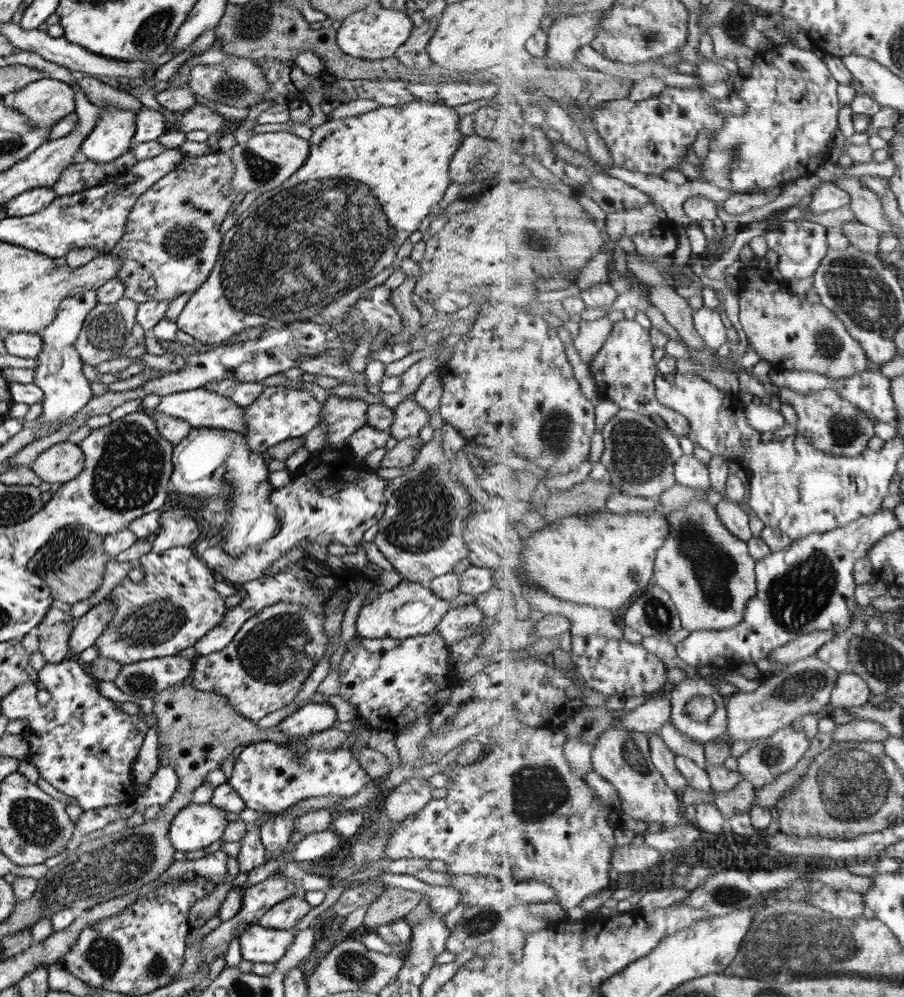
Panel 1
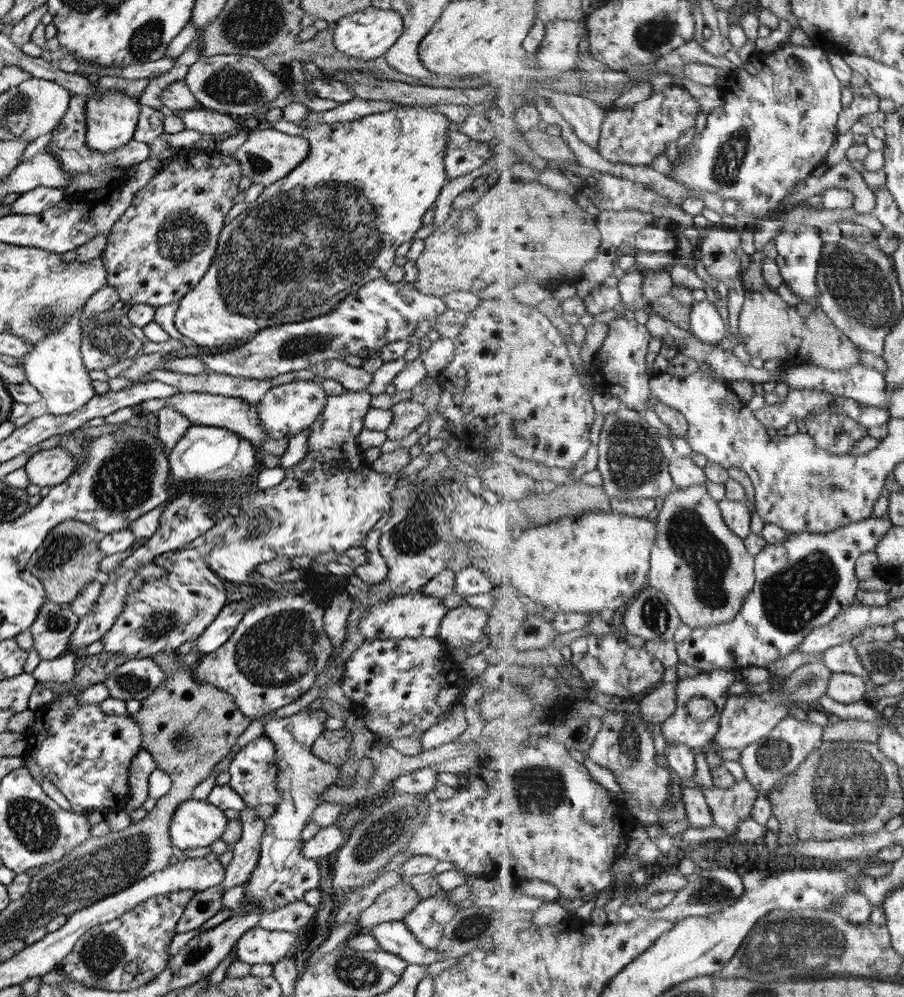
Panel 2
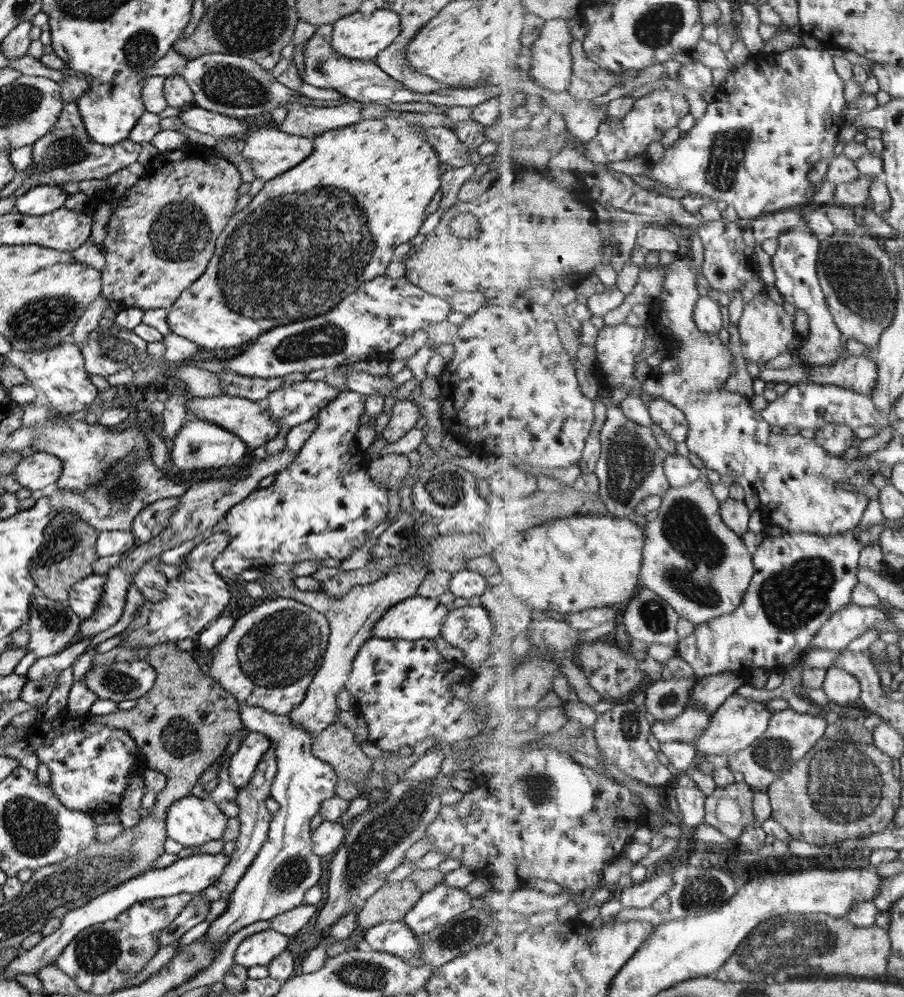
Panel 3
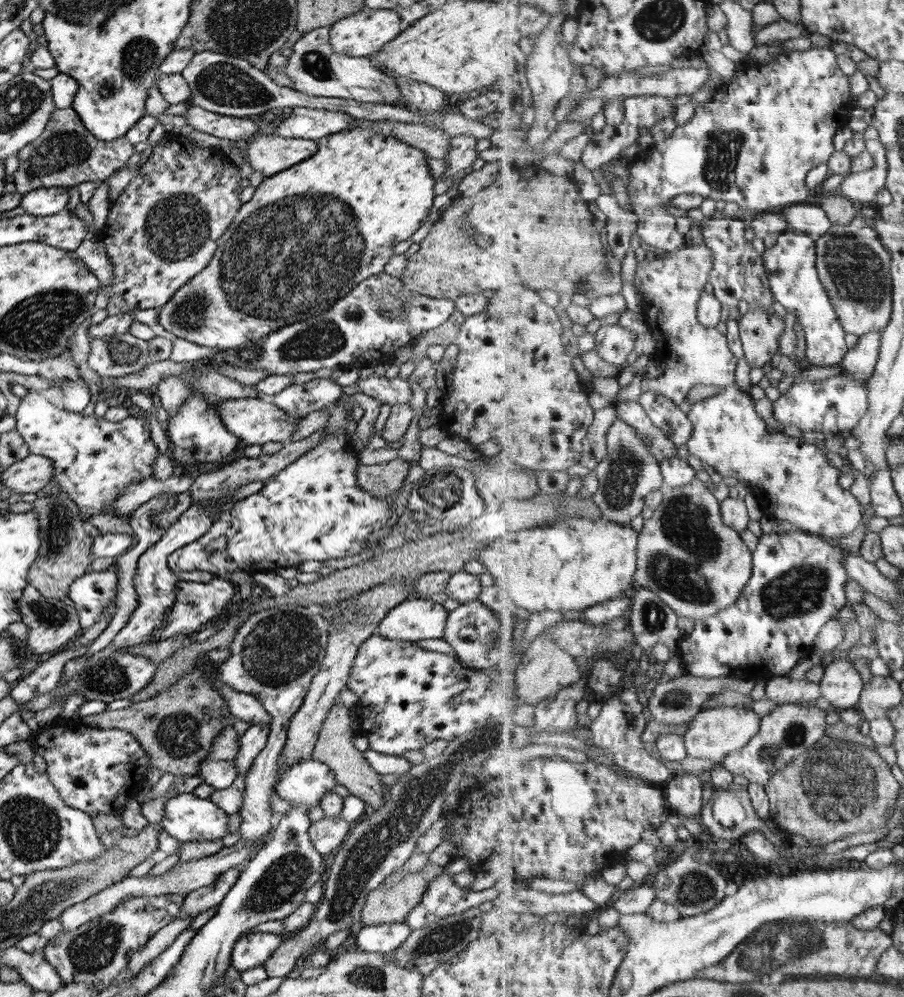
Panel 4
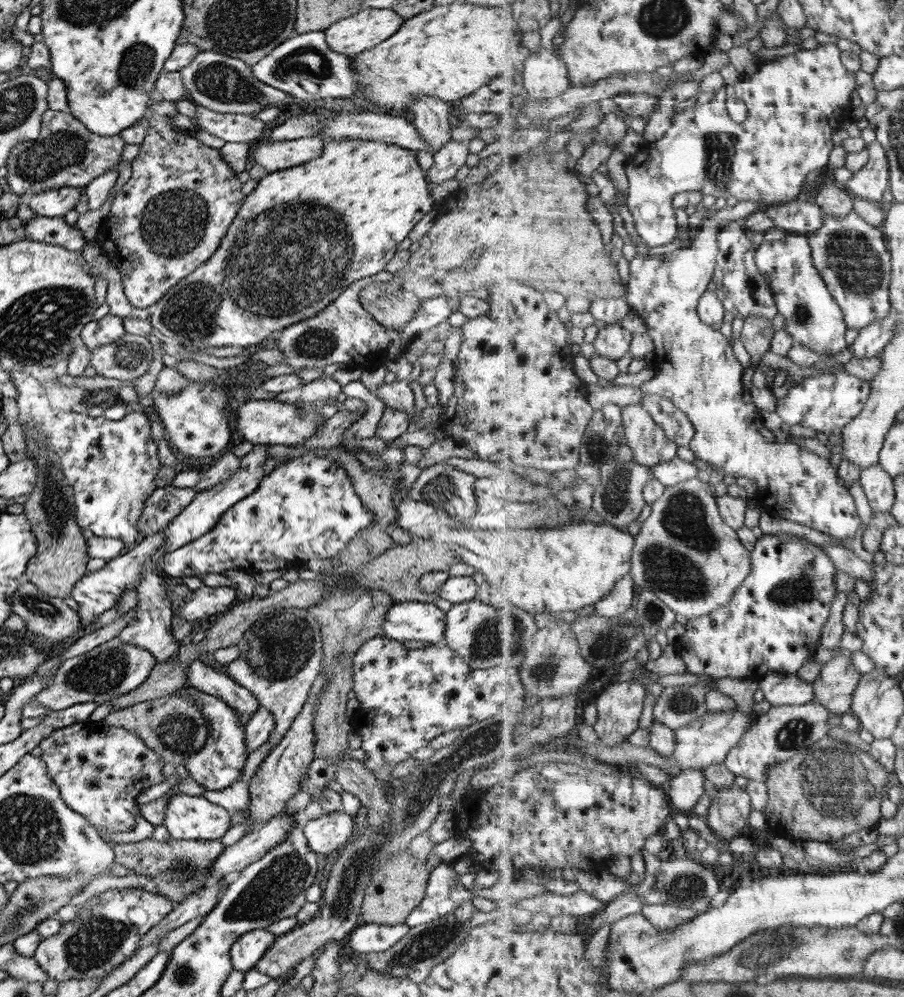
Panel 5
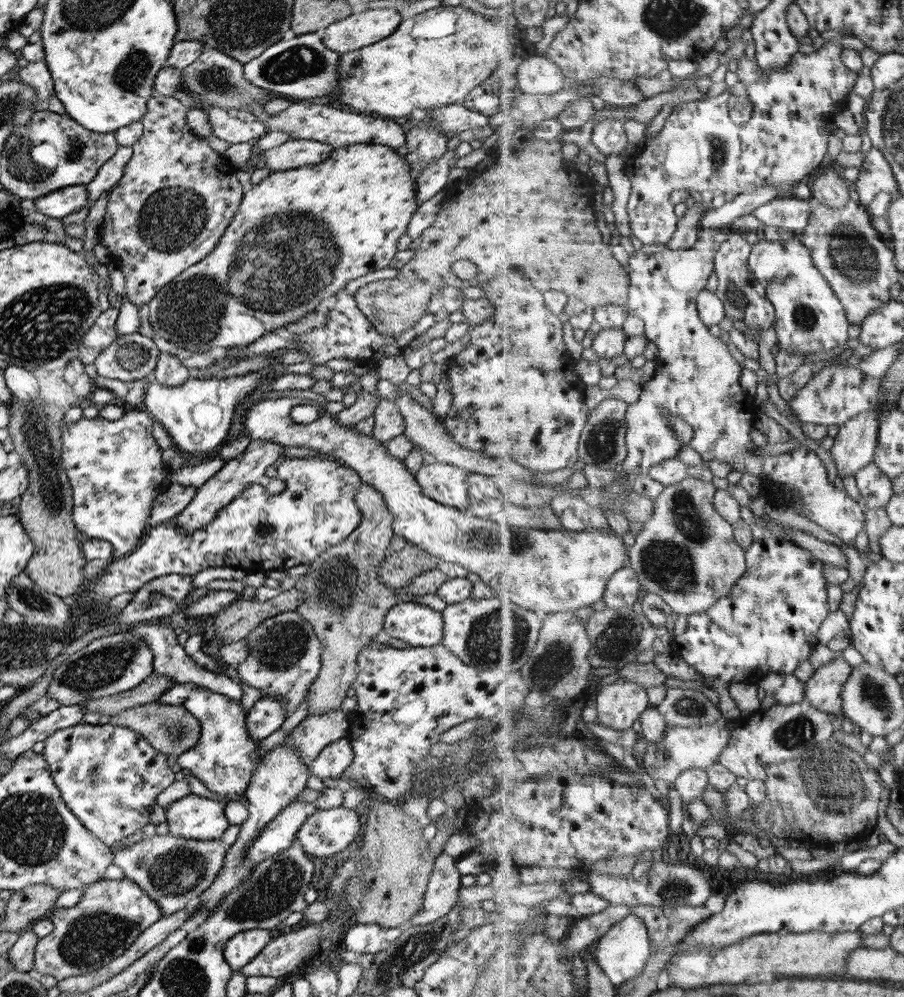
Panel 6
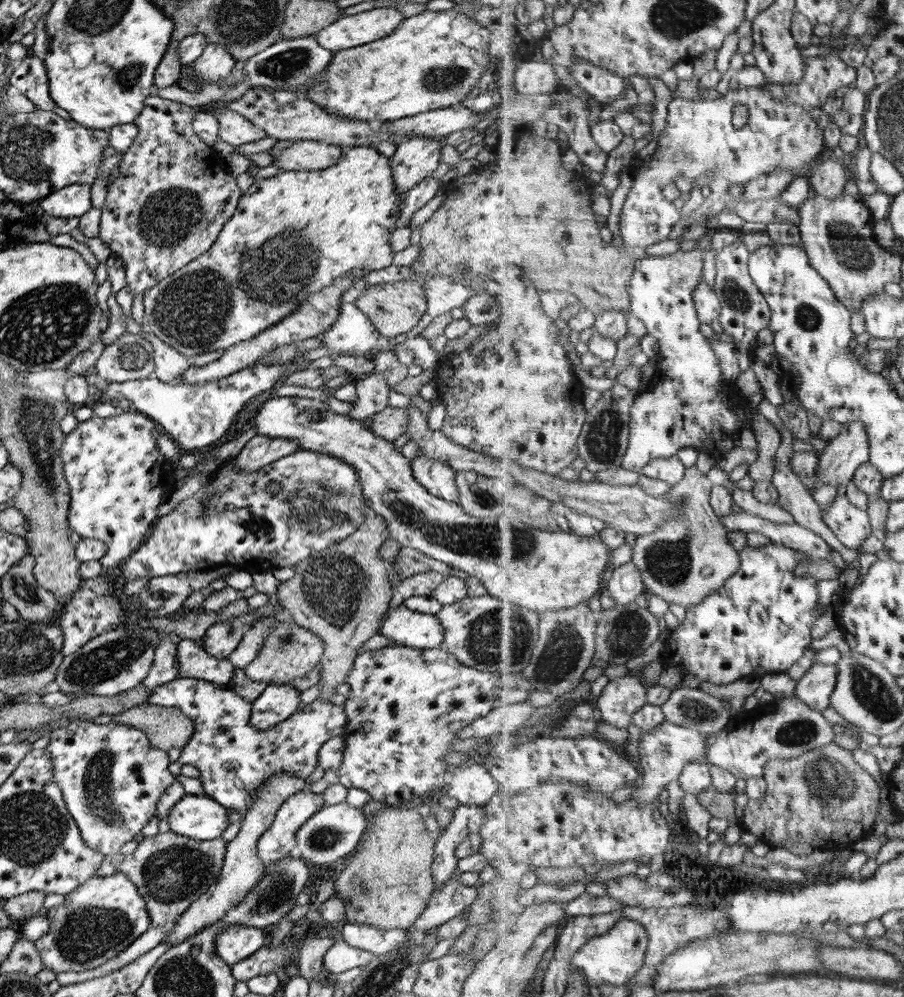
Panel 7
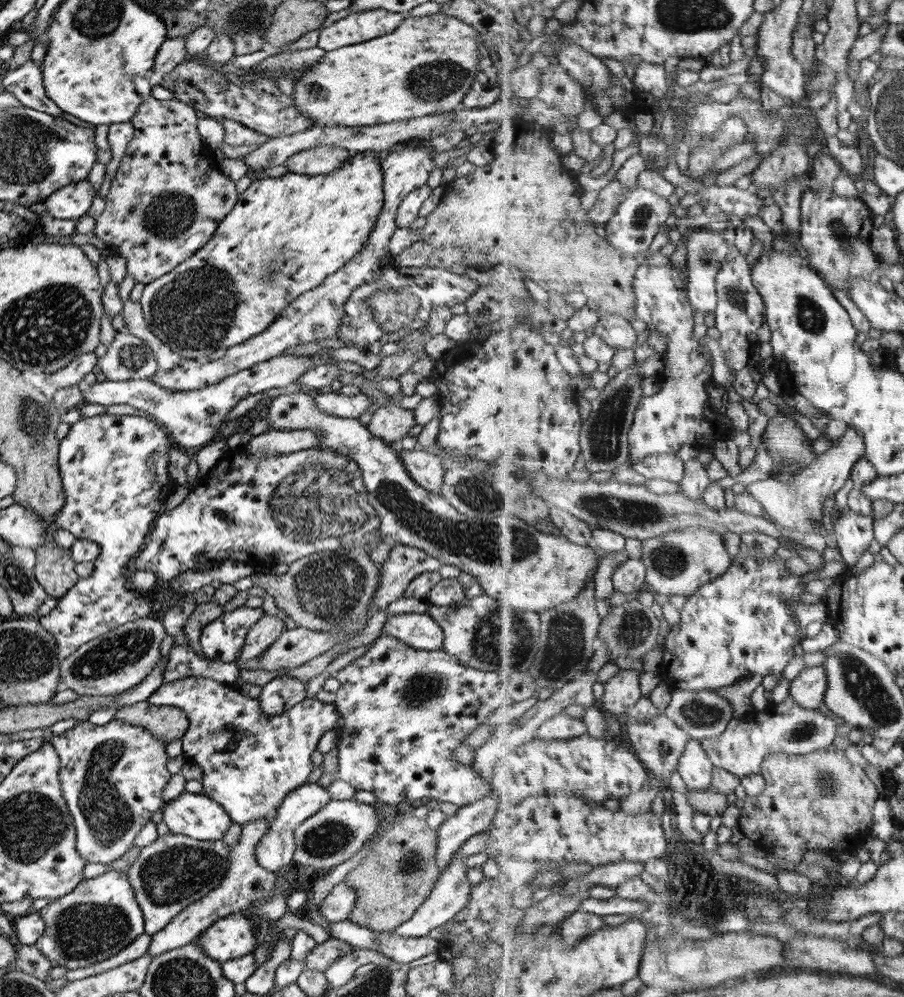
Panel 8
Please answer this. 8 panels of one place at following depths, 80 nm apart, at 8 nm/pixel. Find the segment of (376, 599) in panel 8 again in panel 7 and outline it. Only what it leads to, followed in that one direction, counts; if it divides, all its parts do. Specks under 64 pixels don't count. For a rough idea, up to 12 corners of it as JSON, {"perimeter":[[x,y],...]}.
{"perimeter":[[400,547],[389,578],[400,581],[425,571],[451,575],[451,566],[414,548]]}

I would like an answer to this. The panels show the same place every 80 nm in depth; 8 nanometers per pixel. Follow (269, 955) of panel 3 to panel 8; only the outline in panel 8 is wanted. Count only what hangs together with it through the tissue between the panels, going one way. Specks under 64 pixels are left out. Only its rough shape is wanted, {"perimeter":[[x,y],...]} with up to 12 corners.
{"perimeter":[[237,911],[198,934],[205,956],[222,963],[251,953],[257,938]]}

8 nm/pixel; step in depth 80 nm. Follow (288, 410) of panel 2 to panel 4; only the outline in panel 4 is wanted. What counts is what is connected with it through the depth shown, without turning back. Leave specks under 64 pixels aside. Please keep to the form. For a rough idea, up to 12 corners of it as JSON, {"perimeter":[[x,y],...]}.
{"perimeter":[[315,378],[291,384],[270,399],[302,419],[335,403],[340,387]]}

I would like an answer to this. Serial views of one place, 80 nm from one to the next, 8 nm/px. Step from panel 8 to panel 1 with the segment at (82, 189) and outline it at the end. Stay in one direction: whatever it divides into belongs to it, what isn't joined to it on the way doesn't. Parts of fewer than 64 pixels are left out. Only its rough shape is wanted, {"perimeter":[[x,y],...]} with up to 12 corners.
{"perimeter":[[49,187],[31,188],[1,207],[7,217],[29,216],[55,197]]}

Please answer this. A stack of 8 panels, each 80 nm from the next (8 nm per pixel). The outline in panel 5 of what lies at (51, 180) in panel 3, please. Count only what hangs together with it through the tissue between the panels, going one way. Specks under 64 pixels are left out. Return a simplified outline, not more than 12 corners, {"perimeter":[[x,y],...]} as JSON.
{"perimeter":[[47,109],[39,134],[11,147],[9,190],[22,199],[85,186],[119,162],[119,136]]}

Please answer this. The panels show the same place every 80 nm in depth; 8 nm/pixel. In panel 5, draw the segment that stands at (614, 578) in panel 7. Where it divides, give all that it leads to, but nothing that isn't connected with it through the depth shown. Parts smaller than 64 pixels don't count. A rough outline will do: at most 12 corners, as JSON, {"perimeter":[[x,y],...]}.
{"perimeter":[[632,573],[595,605],[593,614],[617,619],[635,600]]}

